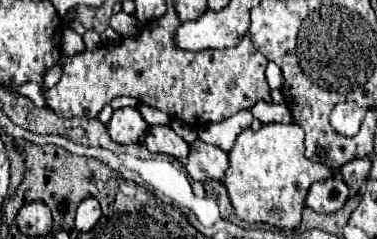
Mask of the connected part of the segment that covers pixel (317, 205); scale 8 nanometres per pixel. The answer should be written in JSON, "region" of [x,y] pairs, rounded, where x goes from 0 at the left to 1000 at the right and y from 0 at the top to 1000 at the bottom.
{"region":[[[875,745],[854,770],[833,770],[817,803],[812,862],[822,862],[838,887],[881,895],[897,870],[907,870],[923,837],[923,778],[907,745]]]}

